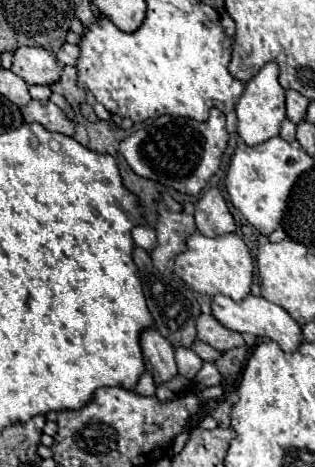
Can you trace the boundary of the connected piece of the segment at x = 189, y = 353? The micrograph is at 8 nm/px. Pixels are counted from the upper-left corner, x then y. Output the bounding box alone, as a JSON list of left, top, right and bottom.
[175,348,203,380]

